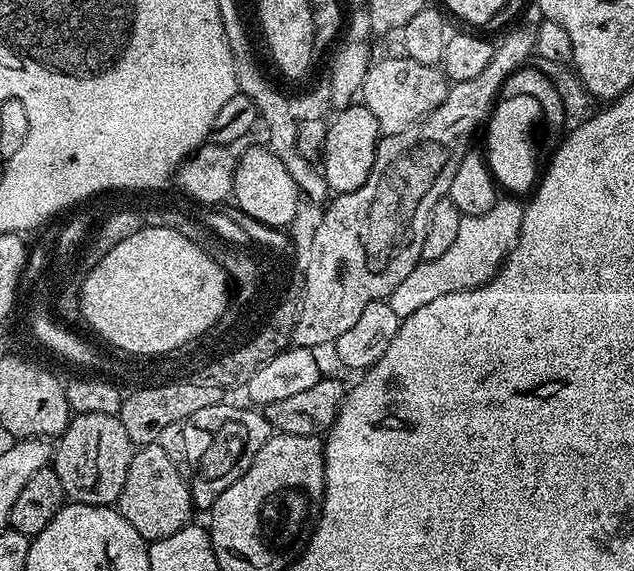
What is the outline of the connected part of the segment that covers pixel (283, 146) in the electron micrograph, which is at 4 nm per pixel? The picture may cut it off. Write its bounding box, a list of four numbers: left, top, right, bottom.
[233,53,330,201]

